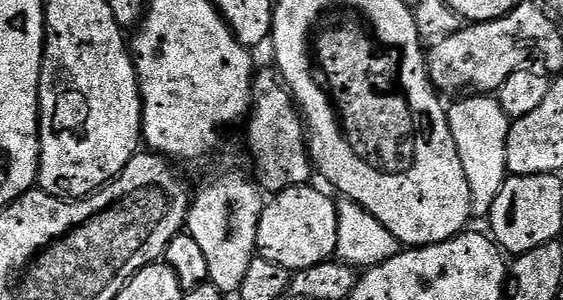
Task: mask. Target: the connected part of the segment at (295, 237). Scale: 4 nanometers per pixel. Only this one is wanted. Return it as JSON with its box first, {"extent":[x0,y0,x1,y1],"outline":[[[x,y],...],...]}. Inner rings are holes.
{"extent":[256,184,337,271],"outline":[[[311,184],[295,185],[275,194],[265,204],[258,219],[256,252],[259,257],[290,271],[310,269],[336,257],[337,202],[331,201],[322,190],[312,188]]]}

